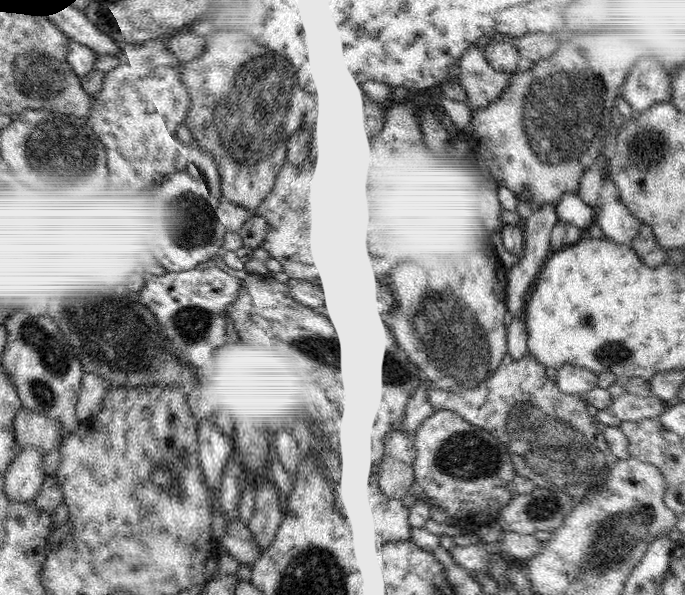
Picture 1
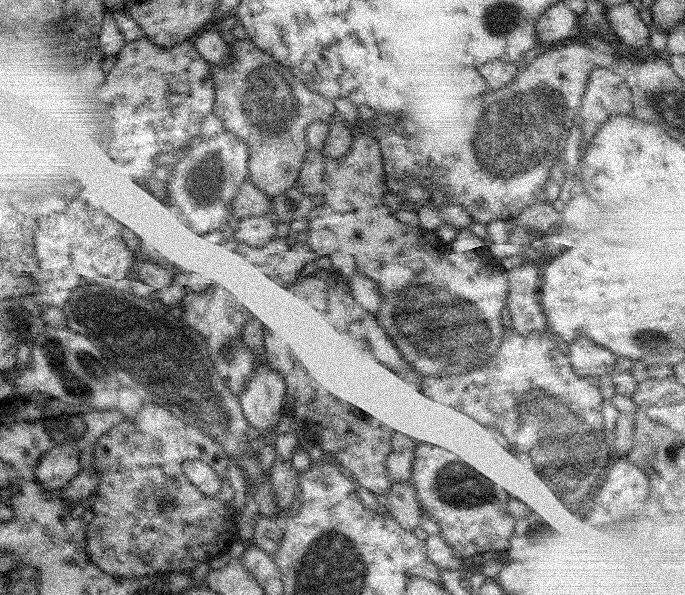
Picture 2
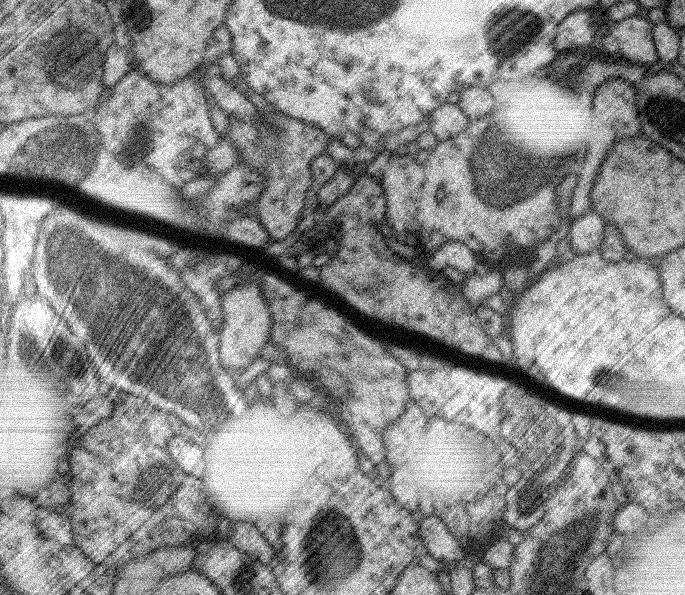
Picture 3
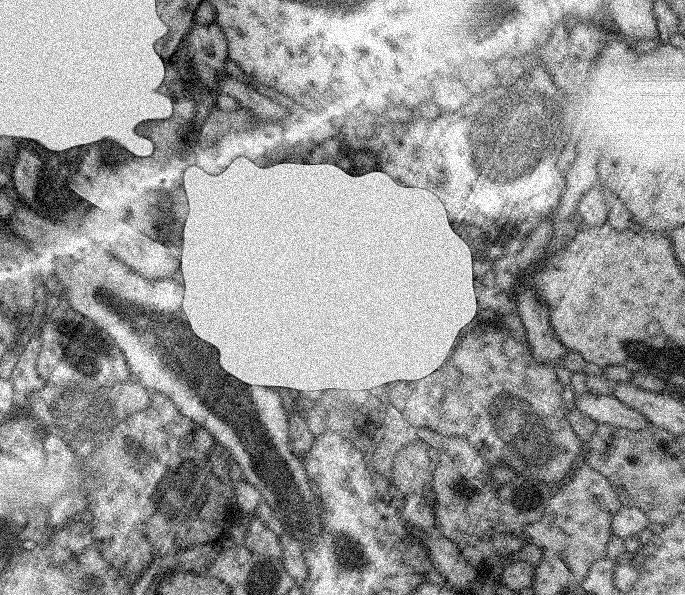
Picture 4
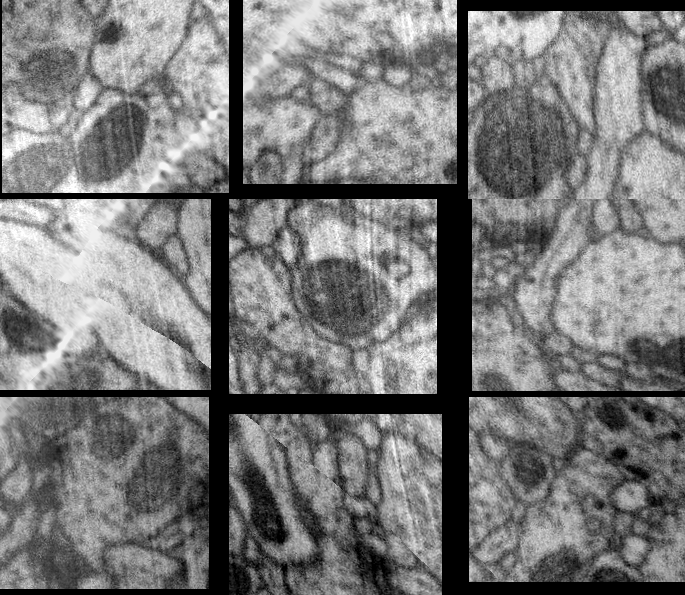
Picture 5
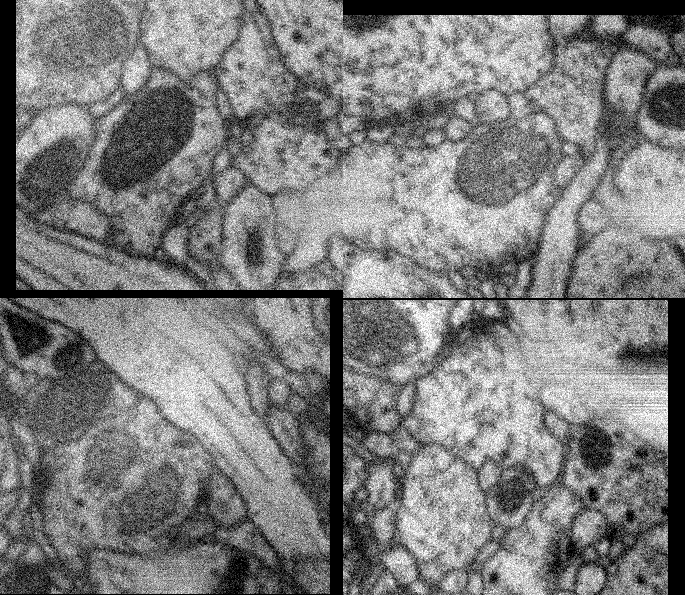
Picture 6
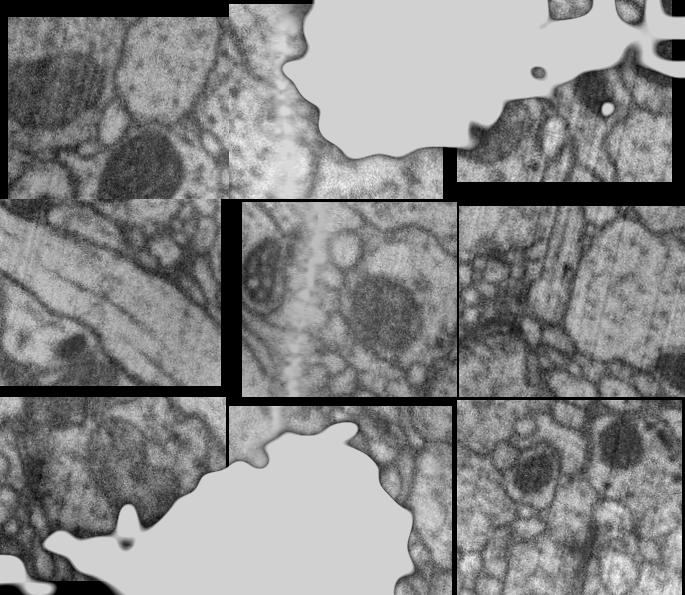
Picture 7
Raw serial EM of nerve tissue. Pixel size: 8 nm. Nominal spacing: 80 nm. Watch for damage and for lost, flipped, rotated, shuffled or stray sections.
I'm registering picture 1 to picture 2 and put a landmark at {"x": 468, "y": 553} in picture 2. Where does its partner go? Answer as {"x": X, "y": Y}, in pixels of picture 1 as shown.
{"x": 450, "y": 520}

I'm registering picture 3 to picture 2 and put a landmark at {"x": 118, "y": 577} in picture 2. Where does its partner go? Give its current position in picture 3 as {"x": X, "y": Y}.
{"x": 108, "y": 565}

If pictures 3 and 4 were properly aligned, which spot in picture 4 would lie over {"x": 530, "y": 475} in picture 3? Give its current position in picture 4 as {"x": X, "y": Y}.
{"x": 524, "y": 480}

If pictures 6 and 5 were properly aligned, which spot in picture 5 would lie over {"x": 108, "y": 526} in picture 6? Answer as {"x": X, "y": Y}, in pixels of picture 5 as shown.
{"x": 114, "y": 513}

